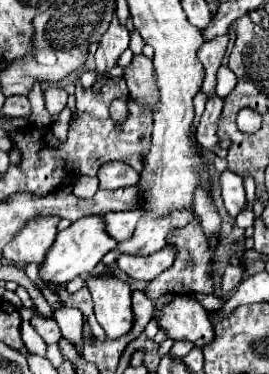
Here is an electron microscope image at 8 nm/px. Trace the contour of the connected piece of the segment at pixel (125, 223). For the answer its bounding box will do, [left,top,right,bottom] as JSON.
[106,210,142,242]

